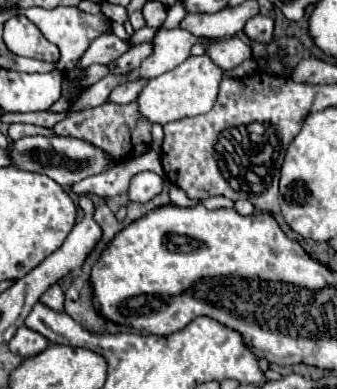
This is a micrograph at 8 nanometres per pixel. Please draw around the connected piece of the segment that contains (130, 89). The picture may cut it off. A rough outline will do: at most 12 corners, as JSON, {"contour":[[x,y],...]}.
{"contour":[[125,82],[113,88],[109,102],[129,104],[147,82]]}

